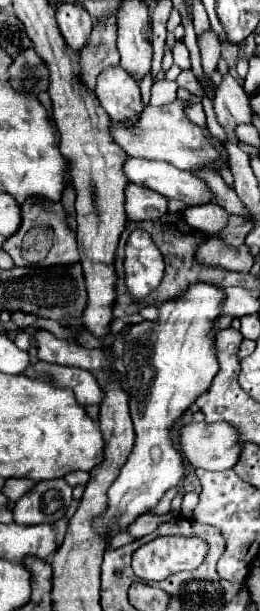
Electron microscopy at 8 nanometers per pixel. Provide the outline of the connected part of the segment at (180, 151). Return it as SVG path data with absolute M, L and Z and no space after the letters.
M179 99L173 101L171 105L163 105L163 107L147 105L135 123L111 121L109 129L111 129L113 141L131 157L167 161L183 171L195 171L207 163L217 169L217 151L213 149L211 133L193 125L185 117L183 103Z

